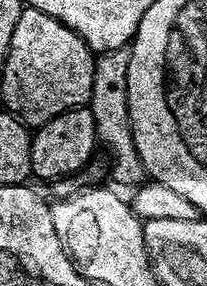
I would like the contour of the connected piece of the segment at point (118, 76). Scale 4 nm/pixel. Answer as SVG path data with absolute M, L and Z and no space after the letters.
M129 47L106 51L96 60L93 68L93 88L87 106L93 113L97 138L102 144L109 146L109 155L113 158L113 164L109 167L110 173L113 174L112 182L122 183L123 186L129 187L128 189L133 189L146 182L147 172L139 157L139 149L135 149L133 124L129 121L127 69L130 61Z

